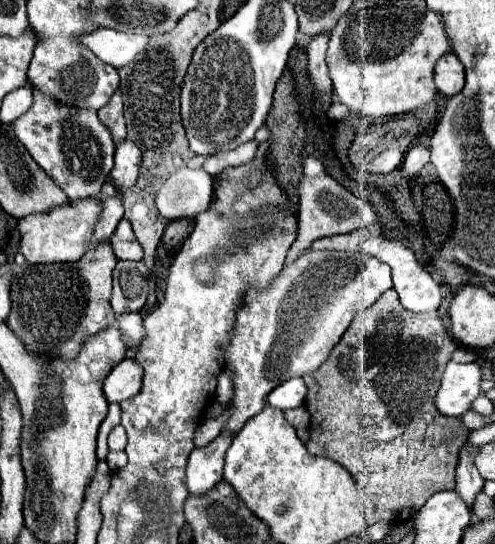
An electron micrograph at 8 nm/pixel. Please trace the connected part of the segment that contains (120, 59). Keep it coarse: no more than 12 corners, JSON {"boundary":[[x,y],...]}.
{"boundary":[[110,29],[78,35],[98,59],[124,67],[148,37]]}

